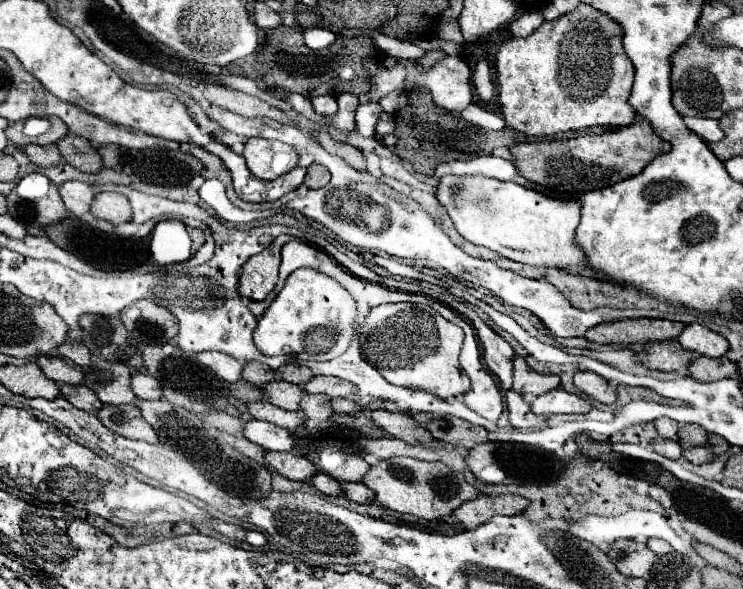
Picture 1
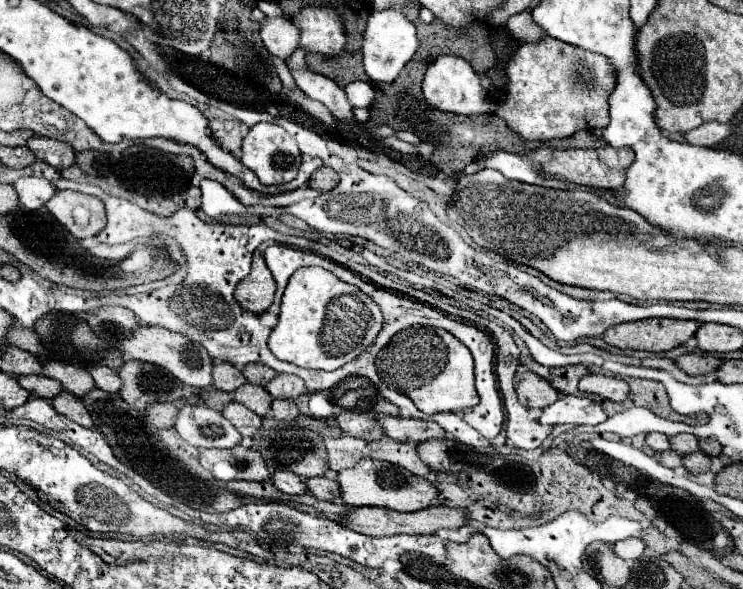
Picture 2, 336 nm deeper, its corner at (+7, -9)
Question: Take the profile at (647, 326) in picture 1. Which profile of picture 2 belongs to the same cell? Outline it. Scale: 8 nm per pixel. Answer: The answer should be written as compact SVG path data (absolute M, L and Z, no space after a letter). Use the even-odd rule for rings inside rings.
M646 318L638 322L622 322L604 332L604 340L616 348L630 350L648 350L648 352L666 352L688 338L698 330L696 320L674 320L674 318Z

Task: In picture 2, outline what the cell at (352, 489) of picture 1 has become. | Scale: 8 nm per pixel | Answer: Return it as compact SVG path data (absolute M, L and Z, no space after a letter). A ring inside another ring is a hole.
M318 476L318 478L308 478L306 486L310 490L312 496L316 496L318 500L328 500L332 502L334 498L340 498L340 488L334 480L326 478L326 476Z

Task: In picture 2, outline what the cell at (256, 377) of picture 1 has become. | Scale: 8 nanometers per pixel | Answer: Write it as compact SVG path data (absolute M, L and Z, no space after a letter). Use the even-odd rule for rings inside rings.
M228 362L214 364L212 380L214 380L214 386L218 390L224 390L224 392L234 392L238 386L246 384L246 378L242 376L242 372L236 366L228 364Z

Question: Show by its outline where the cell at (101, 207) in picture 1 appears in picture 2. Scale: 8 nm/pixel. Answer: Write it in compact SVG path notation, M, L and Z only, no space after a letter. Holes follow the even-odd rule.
M58 190L44 208L70 232L74 238L96 236L106 226L106 212L102 200L78 194L74 190Z

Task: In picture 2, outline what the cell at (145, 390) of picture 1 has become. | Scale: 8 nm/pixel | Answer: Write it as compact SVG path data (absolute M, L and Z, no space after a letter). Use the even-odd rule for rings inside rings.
M92 366L90 374L94 378L96 388L100 388L100 390L106 390L106 392L114 394L122 386L122 380L120 380L118 372L112 370L112 368L108 368L108 366Z

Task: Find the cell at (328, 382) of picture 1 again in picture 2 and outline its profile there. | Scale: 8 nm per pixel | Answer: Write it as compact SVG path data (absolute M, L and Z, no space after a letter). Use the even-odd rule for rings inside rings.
M276 374L270 384L266 384L266 390L274 398L286 398L286 400L296 400L300 394L306 392L302 378L290 376L290 374Z

